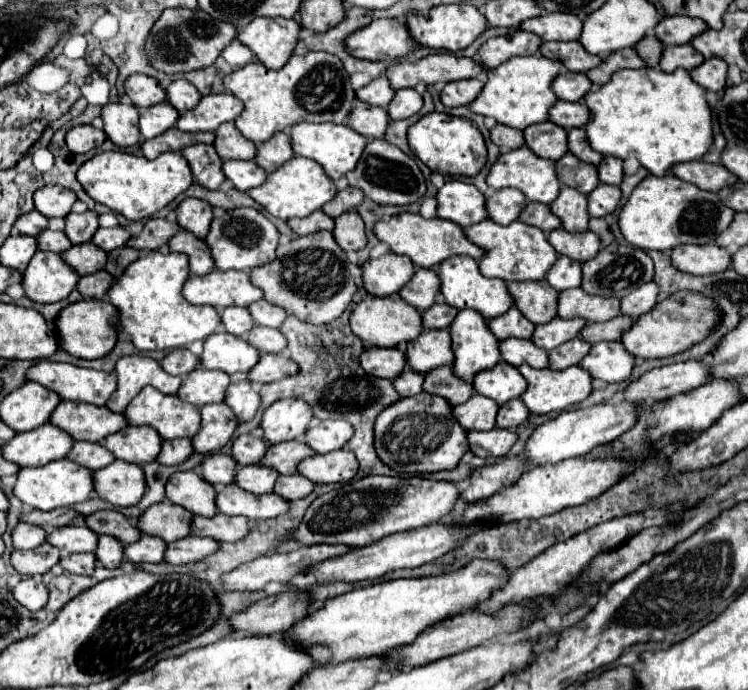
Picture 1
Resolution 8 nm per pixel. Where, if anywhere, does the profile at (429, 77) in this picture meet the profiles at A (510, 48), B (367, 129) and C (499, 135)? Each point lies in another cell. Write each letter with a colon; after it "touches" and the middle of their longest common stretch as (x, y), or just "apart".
A: touches (480, 64)
B: apart
C: apart

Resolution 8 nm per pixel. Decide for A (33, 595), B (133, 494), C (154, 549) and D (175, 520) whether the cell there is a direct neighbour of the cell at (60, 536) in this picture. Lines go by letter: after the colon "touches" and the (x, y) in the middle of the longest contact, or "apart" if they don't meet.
A: apart
B: apart
C: apart
D: apart

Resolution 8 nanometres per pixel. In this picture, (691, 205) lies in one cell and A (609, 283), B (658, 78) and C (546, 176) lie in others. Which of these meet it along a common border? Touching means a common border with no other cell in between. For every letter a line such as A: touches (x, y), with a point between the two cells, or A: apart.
A: touches (637, 247)
B: touches (659, 176)
C: apart

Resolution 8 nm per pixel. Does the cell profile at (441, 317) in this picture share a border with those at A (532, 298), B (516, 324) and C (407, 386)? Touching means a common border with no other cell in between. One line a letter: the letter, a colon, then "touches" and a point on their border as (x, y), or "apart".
A: apart
B: apart
C: apart

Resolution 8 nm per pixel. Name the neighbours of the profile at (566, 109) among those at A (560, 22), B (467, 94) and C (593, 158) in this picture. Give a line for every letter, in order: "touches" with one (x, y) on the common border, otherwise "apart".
A: apart
B: apart
C: touches (575, 127)

